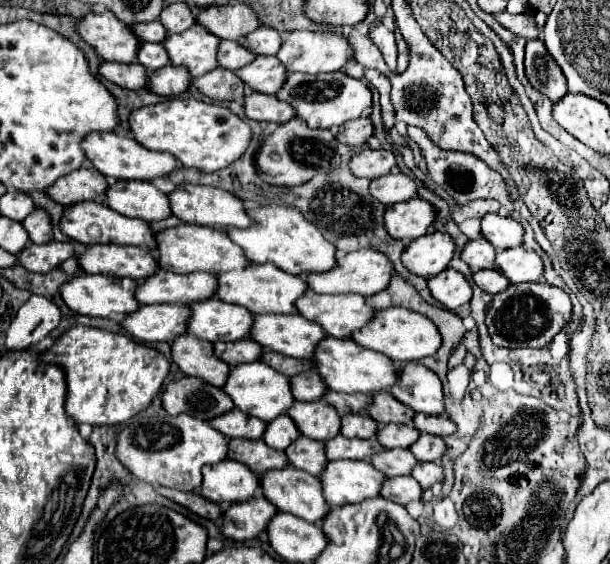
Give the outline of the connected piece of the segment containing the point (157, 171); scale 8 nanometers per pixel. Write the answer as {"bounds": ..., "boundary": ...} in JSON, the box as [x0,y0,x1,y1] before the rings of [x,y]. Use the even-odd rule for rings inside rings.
{"bounds":[81,133,177,181],"boundary":[[[91,133],[91,135],[85,137],[81,147],[85,149],[87,159],[105,177],[153,181],[153,179],[165,177],[165,175],[169,175],[177,169],[177,159],[173,159],[171,155],[165,155],[165,153],[159,153],[159,151],[149,151],[149,149],[141,147],[141,143],[137,143],[133,137],[123,137],[123,135],[117,135],[117,133]],[[119,175],[135,175],[135,177],[119,177]]]}

